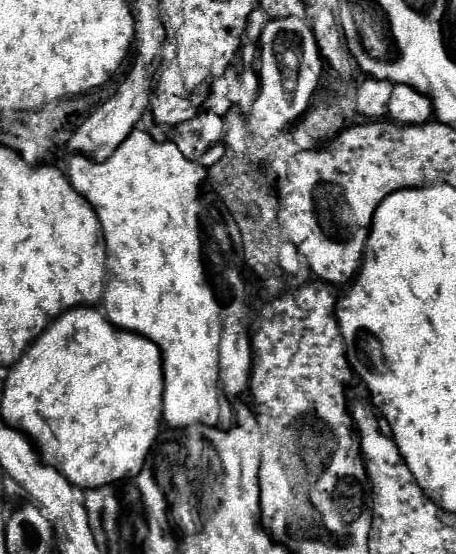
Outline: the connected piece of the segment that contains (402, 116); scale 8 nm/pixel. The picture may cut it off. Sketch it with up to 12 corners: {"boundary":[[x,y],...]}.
{"boundary":[[395,84],[389,118],[421,124],[431,102],[405,84]]}

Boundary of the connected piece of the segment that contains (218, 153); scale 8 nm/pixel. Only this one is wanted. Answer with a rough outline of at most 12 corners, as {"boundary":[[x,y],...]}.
{"boundary":[[223,144],[213,146],[203,154],[201,164],[213,166],[225,152]]}

